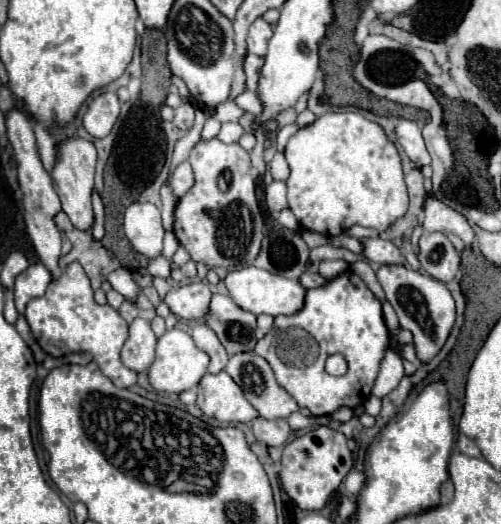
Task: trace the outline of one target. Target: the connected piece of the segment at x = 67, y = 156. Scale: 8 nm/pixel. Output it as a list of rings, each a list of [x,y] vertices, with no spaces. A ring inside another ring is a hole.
[[[73,138],[73,140],[65,140],[61,144],[59,156],[61,156],[61,160],[59,160],[59,164],[55,164],[51,178],[53,178],[53,186],[59,194],[59,200],[61,200],[61,208],[77,230],[91,230],[91,226],[95,222],[95,214],[93,214],[93,206],[91,206],[91,192],[93,192],[97,150],[89,140]]]

